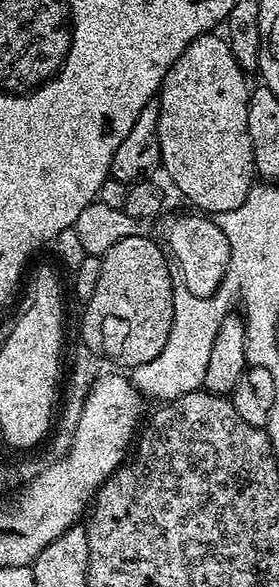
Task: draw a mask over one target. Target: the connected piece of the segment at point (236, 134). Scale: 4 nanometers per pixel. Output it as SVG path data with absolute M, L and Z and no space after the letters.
M209 34L194 38L194 42L186 46L174 66L170 66L158 93L158 146L163 171L168 171L173 186L196 207L193 209L204 214L238 210L238 206L246 202L257 175L250 130L246 122L250 84L244 79L246 73L238 66L227 39L220 34Z

